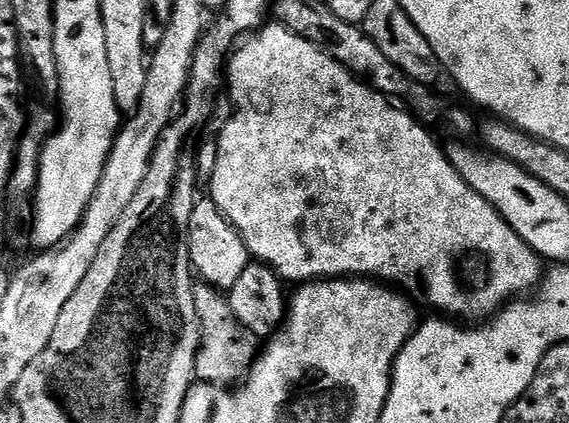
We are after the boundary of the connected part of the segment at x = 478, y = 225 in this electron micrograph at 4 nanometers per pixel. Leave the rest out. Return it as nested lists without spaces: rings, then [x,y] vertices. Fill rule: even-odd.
[[[265,25],[258,36],[241,41],[233,49],[226,63],[226,86],[232,89],[230,101],[235,116],[218,134],[220,143],[218,168],[214,170],[210,183],[212,189],[210,197],[218,204],[218,208],[228,221],[239,230],[244,243],[248,246],[249,255],[255,261],[272,267],[285,283],[307,284],[313,280],[331,280],[341,276],[379,276],[388,284],[409,282],[412,286],[421,282],[430,305],[445,310],[448,313],[445,315],[456,318],[462,316],[472,319],[470,320],[472,322],[480,322],[495,315],[511,298],[533,291],[541,281],[540,255],[533,254],[531,248],[521,242],[518,234],[510,228],[510,224],[504,222],[504,217],[485,198],[478,196],[478,192],[474,192],[474,188],[470,188],[470,184],[466,184],[462,176],[458,176],[458,172],[450,164],[447,153],[443,149],[440,151],[439,144],[423,130],[425,127],[407,109],[399,110],[396,107],[399,105],[393,99],[373,90],[371,85],[365,84],[342,63],[331,58],[322,47],[298,36],[285,26]],[[472,255],[475,256],[474,262],[478,266],[476,294],[461,292],[456,278],[458,258]]]

